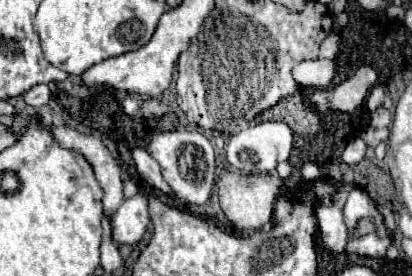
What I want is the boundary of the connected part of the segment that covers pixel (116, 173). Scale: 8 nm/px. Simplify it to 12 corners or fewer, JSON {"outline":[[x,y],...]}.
{"outline":[[45,126],[57,144],[79,152],[103,188],[111,220],[123,196],[123,170],[99,136]]}

